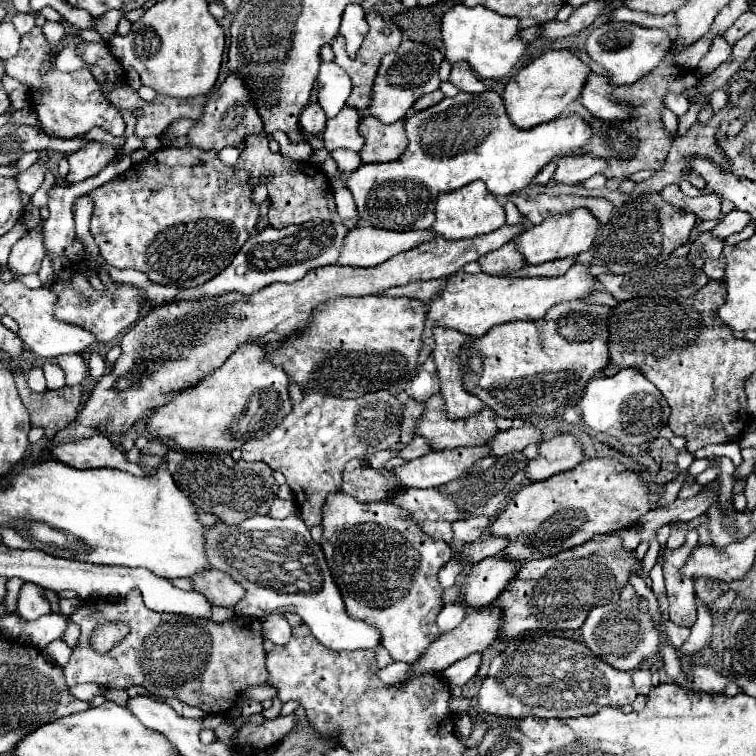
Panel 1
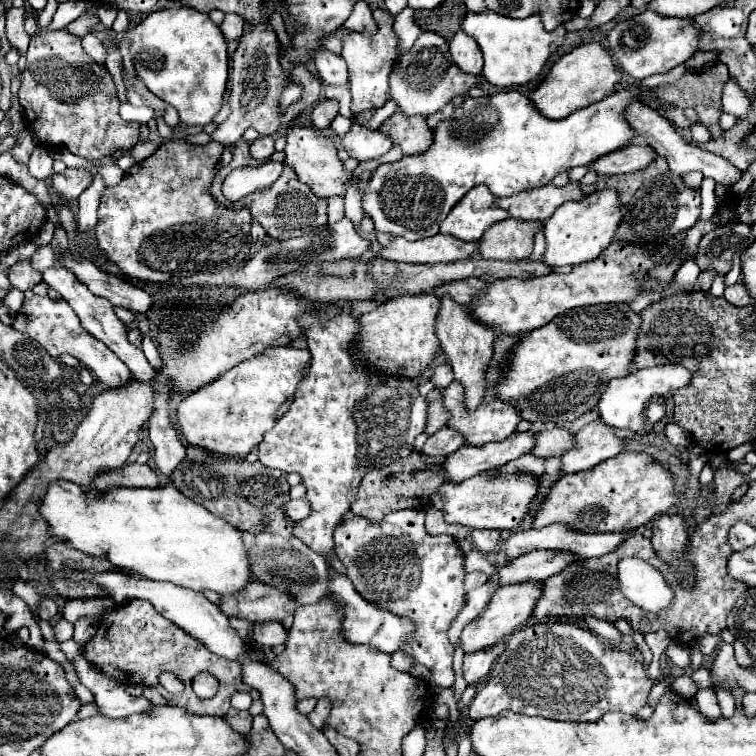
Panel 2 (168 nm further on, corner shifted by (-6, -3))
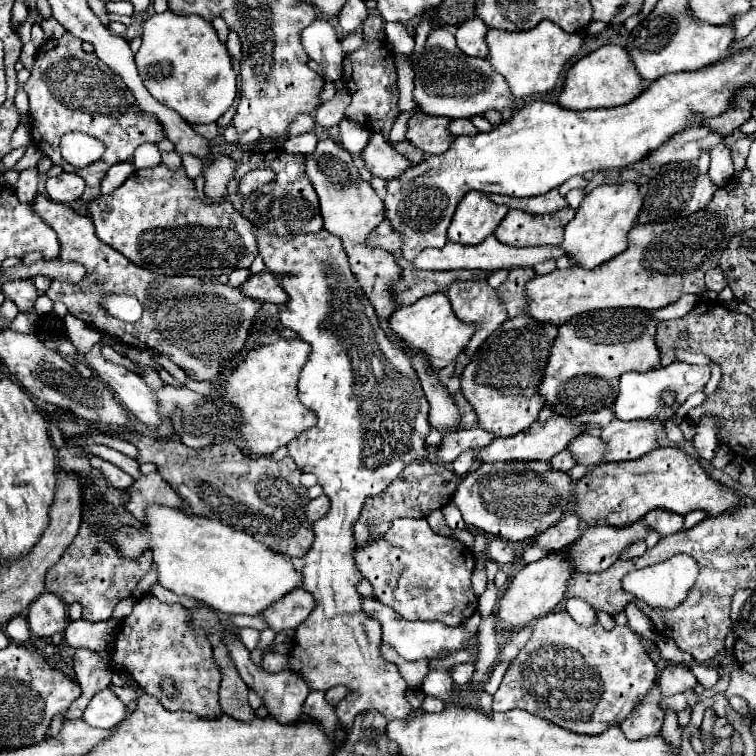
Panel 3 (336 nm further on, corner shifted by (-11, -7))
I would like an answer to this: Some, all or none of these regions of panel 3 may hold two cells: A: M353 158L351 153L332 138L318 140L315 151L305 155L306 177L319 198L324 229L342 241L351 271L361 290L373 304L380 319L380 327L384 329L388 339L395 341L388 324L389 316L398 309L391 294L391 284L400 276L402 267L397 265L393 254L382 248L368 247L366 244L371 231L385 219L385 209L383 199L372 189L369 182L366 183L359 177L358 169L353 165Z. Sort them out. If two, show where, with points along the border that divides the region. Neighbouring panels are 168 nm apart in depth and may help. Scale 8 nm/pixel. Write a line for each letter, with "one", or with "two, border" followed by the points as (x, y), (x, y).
A: one

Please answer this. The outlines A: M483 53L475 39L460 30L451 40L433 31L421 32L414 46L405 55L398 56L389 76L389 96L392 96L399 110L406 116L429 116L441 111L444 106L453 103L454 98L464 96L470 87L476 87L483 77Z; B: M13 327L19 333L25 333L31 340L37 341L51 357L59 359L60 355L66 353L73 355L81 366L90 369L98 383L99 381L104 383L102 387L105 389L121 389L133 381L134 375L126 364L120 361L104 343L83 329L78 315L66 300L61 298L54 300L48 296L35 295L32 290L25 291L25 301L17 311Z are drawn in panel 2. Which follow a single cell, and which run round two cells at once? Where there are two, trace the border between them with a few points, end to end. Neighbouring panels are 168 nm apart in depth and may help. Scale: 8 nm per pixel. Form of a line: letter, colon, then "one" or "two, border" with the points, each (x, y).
A: two, border (449, 40), (448, 51), (453, 62), (465, 72), (481, 74)
B: one

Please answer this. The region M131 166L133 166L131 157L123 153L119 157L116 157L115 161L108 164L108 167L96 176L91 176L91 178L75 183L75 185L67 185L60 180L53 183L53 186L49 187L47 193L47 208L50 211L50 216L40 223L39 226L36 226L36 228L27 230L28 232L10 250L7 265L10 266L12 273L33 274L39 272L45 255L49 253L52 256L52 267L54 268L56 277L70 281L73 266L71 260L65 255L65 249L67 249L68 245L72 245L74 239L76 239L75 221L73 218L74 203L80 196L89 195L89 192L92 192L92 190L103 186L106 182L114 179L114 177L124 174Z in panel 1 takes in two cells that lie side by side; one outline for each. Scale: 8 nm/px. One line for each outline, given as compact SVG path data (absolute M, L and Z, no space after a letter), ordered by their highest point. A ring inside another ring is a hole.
M124 153L119 157L116 157L115 161L108 164L108 167L102 172L99 172L96 176L91 176L84 181L75 183L75 185L67 185L64 182L58 180L53 183L52 187L48 190L48 204L47 208L50 211L50 216L44 220L43 223L43 233L44 233L44 244L47 253L52 256L52 267L54 268L54 273L56 277L61 277L62 280L70 281L72 263L65 255L65 249L68 245L72 245L74 239L76 239L75 231L75 221L73 218L73 206L74 203L80 196L89 195L89 192L103 186L106 182L118 177L124 172L127 172L130 167L133 166L131 157L126 156Z
M43 223L27 230L11 250L7 265L15 274L33 274L40 271L47 251L44 244Z

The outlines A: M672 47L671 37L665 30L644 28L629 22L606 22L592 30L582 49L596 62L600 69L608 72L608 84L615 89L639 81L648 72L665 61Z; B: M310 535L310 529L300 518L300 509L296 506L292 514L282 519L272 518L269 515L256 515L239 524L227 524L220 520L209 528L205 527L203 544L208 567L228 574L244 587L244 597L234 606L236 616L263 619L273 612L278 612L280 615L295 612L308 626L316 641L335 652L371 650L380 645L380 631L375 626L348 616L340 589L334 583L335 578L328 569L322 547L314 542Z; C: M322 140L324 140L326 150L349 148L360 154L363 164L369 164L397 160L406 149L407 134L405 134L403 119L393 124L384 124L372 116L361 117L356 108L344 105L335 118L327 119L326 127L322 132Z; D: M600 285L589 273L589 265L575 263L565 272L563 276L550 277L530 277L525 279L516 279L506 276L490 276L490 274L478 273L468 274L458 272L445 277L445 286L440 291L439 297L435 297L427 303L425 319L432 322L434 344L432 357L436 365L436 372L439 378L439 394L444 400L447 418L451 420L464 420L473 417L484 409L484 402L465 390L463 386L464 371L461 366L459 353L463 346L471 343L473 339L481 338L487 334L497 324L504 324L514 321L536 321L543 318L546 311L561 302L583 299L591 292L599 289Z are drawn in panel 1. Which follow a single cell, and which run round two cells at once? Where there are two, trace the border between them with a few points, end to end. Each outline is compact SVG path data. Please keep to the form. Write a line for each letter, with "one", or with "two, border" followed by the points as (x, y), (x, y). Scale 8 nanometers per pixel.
A: one
B: one
C: two, border (361, 117), (357, 129), (364, 143), (358, 150), (359, 152)
D: two, border (433, 327), (441, 326), (455, 329), (472, 339)

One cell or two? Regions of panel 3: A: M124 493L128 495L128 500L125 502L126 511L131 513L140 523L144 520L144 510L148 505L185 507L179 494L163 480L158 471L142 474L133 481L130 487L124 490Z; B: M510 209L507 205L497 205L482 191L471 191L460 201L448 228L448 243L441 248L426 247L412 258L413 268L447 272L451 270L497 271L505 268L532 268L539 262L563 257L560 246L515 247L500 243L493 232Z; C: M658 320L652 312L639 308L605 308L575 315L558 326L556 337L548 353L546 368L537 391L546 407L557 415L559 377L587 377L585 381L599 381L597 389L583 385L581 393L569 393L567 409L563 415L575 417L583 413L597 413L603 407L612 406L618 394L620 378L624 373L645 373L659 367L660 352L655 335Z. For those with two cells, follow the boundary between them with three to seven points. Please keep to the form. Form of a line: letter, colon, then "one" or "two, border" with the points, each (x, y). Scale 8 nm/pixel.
A: one
B: two, border (491, 234), (477, 244), (461, 244), (448, 241)
C: one

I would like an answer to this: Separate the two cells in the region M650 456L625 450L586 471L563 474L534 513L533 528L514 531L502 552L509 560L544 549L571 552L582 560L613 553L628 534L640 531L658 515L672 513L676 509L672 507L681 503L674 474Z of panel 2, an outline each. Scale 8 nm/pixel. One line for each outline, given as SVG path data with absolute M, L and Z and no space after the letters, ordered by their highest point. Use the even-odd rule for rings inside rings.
M625 450L586 471L563 474L534 513L533 528L567 524L573 532L631 534L649 525L654 517L672 513L676 509L672 507L681 503L674 474L650 456Z
M550 524L542 528L520 528L514 531L506 543L502 545L502 552L507 555L509 560L515 559L537 550L562 550L574 553L575 556L580 556L582 560L589 558L600 558L606 556L607 553L613 553L618 549L622 542L626 541L629 533L582 533L573 532L572 528L567 524Z

